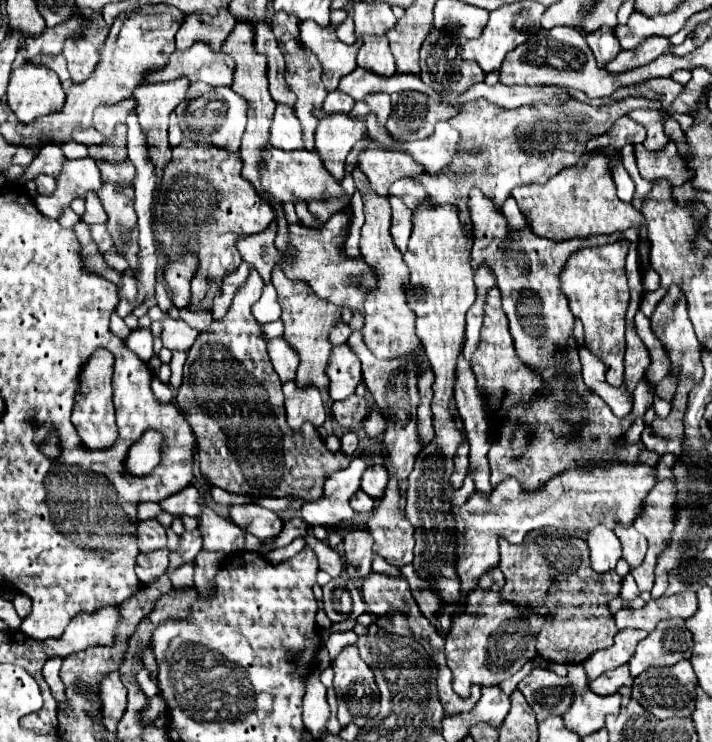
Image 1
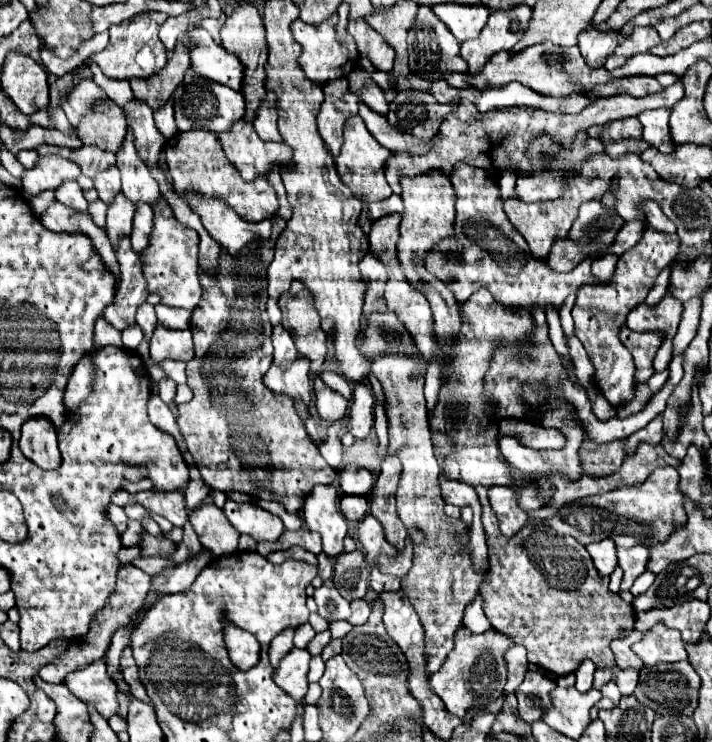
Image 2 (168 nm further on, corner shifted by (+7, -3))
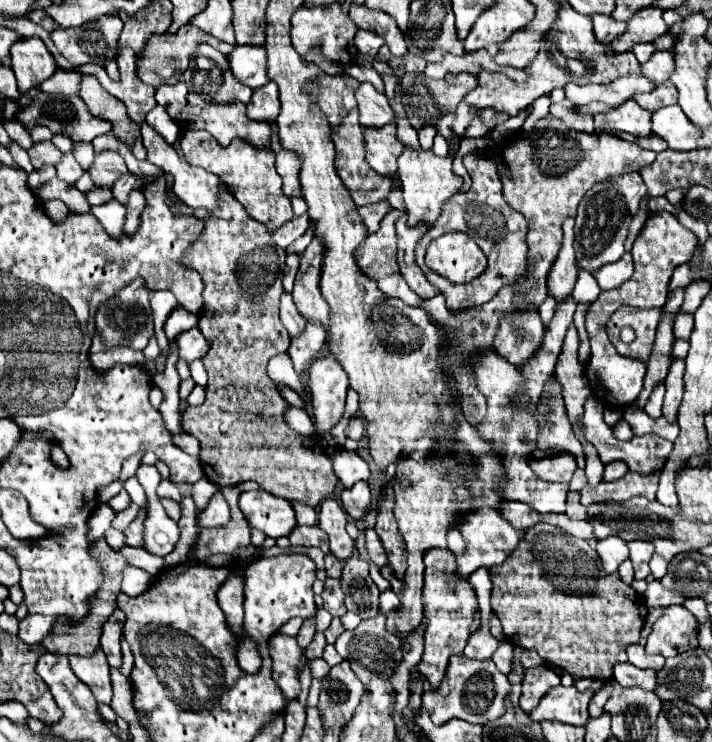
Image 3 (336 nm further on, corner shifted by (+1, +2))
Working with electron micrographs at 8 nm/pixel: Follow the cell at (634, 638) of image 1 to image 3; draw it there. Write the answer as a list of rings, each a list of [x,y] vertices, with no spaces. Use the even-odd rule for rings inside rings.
[[[640,643],[630,645],[626,649],[626,653],[628,653],[628,661],[632,665],[640,667],[640,669],[654,669],[654,671],[658,671],[658,669],[664,667],[664,657],[662,655],[648,655]]]

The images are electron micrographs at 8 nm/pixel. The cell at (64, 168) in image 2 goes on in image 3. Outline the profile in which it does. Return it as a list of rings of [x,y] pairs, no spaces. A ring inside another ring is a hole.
[[[44,141],[44,143],[34,143],[32,149],[28,149],[34,171],[40,171],[44,165],[58,165],[58,161],[62,159],[62,151],[58,151],[58,147],[52,141]]]

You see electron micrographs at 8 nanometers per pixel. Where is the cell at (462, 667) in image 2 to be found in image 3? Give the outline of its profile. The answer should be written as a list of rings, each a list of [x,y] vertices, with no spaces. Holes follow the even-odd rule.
[[[452,655],[446,677],[438,689],[426,691],[422,695],[422,705],[428,709],[432,721],[436,725],[446,723],[448,719],[468,719],[470,723],[486,723],[490,719],[498,719],[504,709],[504,701],[510,693],[510,683],[504,673],[498,671],[492,659],[476,661],[464,655]]]

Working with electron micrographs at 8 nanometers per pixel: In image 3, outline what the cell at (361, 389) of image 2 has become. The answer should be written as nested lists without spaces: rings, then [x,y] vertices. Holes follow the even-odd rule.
[[[352,417],[346,429],[346,437],[360,441],[364,437],[364,431],[366,431],[366,421],[362,417]]]

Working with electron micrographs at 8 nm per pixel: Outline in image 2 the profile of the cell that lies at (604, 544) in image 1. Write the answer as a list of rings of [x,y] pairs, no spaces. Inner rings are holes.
[[[610,538],[602,540],[602,542],[594,542],[594,544],[588,544],[586,550],[590,552],[592,560],[594,560],[594,566],[598,568],[600,576],[608,576],[612,574],[612,570],[616,568],[618,564],[618,558],[616,558],[616,546]]]

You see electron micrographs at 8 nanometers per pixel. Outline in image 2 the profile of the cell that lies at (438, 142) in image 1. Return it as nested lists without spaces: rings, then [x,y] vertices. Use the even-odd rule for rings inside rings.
[[[362,100],[358,102],[358,114],[362,116],[368,132],[372,132],[372,136],[384,144],[384,148],[392,150],[392,152],[410,152],[410,154],[424,154],[428,152],[428,148],[434,144],[422,144],[420,140],[412,138],[410,134],[402,134],[398,132],[396,128],[392,128],[388,124],[388,118],[386,116],[380,116],[376,112],[372,112]]]

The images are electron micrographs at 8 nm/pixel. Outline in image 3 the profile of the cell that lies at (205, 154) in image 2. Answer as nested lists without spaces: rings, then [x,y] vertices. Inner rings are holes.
[[[186,129],[180,139],[180,149],[186,163],[198,165],[222,179],[226,189],[244,205],[248,215],[264,225],[270,231],[278,229],[294,217],[290,199],[282,193],[282,177],[274,169],[274,153],[270,149],[256,149],[242,139],[234,139],[228,147],[222,147],[208,131]]]

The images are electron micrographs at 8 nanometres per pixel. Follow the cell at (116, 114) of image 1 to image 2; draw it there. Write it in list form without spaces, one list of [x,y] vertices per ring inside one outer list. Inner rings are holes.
[[[80,80],[68,92],[68,96],[64,96],[64,100],[60,100],[60,106],[66,112],[68,122],[72,126],[76,126],[80,122],[80,118],[84,116],[84,112],[88,112],[88,108],[92,108],[92,104],[96,100],[104,100],[104,98],[106,98],[106,94],[94,80]]]

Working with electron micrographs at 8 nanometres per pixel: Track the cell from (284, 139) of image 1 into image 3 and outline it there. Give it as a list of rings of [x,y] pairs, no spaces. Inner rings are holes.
[[[268,83],[260,89],[254,91],[252,101],[248,105],[248,117],[250,119],[262,119],[266,123],[276,121],[280,111],[280,101],[278,101],[278,87],[276,83]]]

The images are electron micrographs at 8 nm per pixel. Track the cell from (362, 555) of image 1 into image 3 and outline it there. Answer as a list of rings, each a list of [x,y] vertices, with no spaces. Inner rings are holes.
[[[358,555],[346,559],[342,569],[342,591],[346,595],[348,611],[358,613],[362,619],[374,617],[378,609],[378,593],[380,589],[370,579],[368,563]]]

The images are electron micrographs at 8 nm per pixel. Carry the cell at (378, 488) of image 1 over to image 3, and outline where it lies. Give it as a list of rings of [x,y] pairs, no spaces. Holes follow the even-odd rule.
[[[338,451],[332,457],[334,463],[334,473],[338,475],[340,483],[344,487],[352,487],[358,481],[368,481],[370,479],[370,467],[368,463],[354,451]]]

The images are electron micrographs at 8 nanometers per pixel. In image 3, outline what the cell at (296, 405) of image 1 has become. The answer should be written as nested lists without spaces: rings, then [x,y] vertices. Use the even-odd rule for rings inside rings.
[[[308,323],[304,333],[292,339],[288,355],[298,375],[304,375],[310,369],[310,363],[318,357],[324,343],[326,343],[326,331],[318,323]]]

